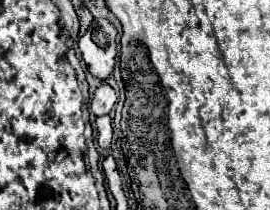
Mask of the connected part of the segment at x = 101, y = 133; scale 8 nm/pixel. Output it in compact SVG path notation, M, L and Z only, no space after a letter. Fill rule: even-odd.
M109 115L97 117L97 119L95 119L95 127L97 127L97 143L99 143L103 149L109 149L109 145L111 145L111 135L113 135L111 117L109 117Z

